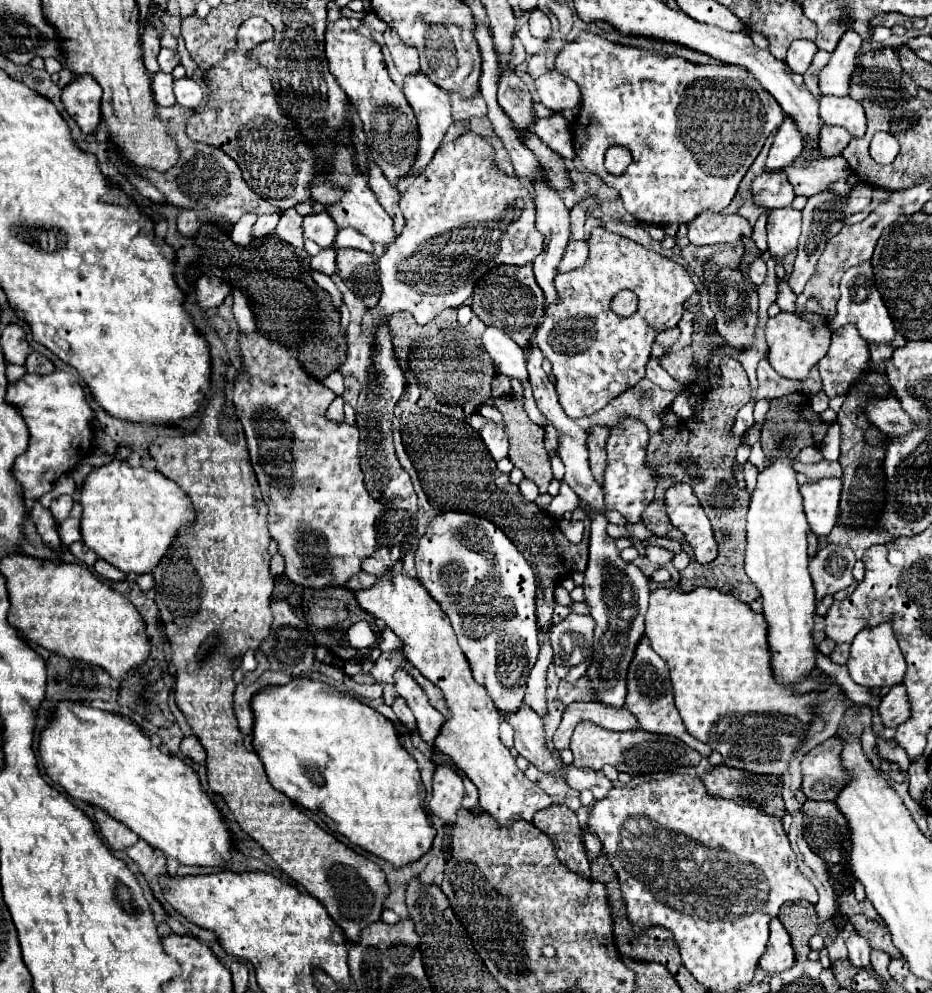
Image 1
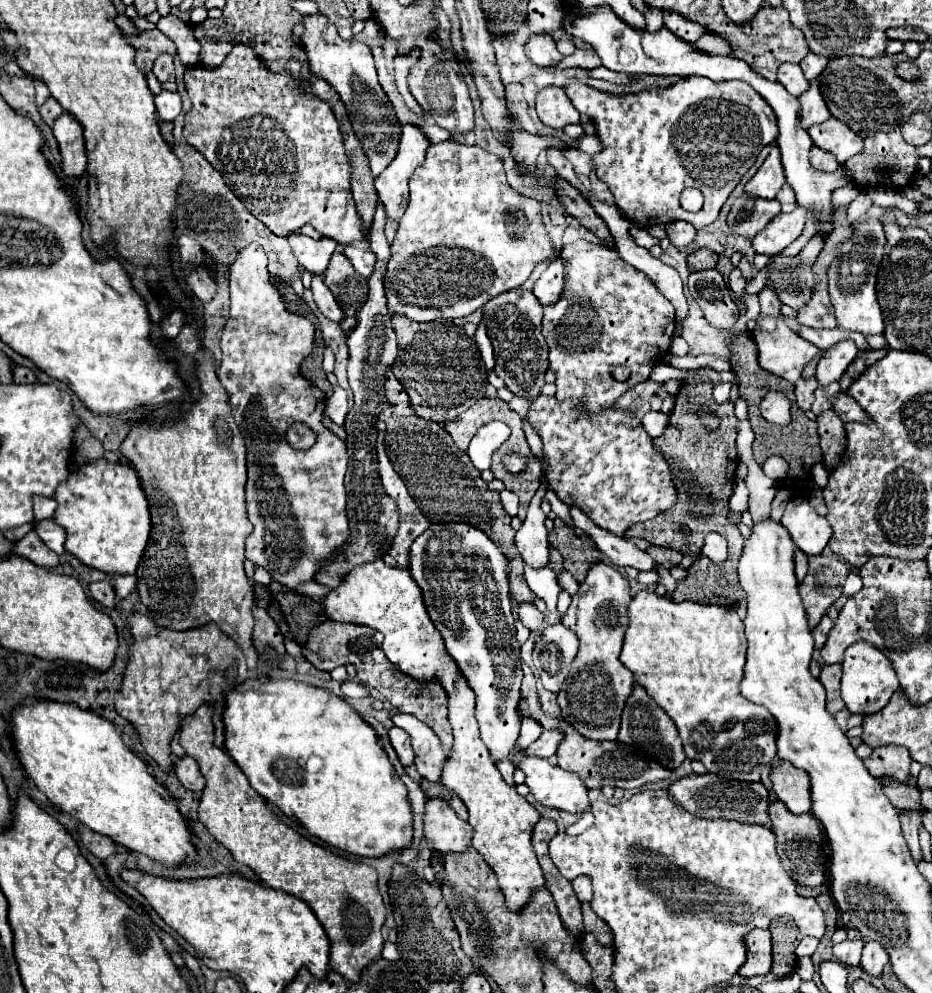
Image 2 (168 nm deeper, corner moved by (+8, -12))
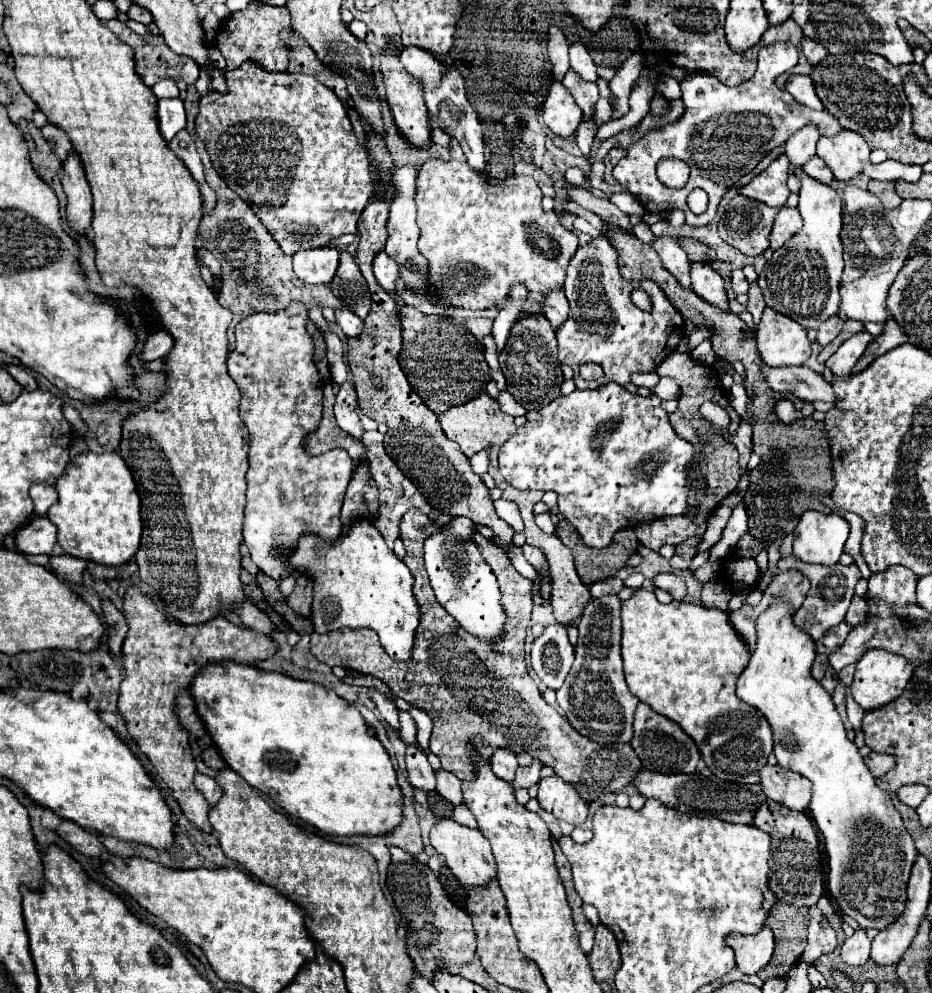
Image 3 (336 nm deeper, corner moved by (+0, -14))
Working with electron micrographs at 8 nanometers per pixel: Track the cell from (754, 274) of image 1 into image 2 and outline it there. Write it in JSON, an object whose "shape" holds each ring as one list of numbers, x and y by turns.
{"shape":[[733,268,733,272,729,274,729,288,737,294,737,296,741,296,743,294,743,288,747,286,747,282,743,280,743,276,741,276,741,270,739,268]]}

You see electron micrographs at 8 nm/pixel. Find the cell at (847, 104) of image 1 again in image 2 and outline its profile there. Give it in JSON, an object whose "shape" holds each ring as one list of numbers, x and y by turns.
{"shape":[[829,118,825,124,817,124,817,128,809,128,809,136,817,148,831,152,841,166,863,150,861,136,833,118]]}

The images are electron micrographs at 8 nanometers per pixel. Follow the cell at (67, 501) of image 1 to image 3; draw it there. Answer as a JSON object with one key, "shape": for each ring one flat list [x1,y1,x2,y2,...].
{"shape":[[35,484,31,486,31,498,35,504,35,514,37,516,45,516,47,510,57,502,57,490,53,486,45,486,45,484]]}

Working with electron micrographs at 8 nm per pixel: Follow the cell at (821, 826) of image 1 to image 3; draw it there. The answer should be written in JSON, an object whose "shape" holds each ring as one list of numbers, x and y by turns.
{"shape":[[767,800,755,814,757,828,771,836,771,890,783,902,789,902,797,908,815,906,825,892,823,870,821,870,821,850,817,828,805,812,789,810,773,800]]}

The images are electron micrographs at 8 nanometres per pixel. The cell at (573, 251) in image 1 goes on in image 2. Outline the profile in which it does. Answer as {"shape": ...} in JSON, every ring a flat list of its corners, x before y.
{"shape":[[559,258,551,260,547,270,535,282,535,296,543,306,555,304,563,292,563,264]]}

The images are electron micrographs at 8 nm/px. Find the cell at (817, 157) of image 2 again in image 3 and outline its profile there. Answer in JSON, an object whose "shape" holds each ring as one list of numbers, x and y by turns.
{"shape":[[813,156,805,166,803,170,811,176,811,178,817,178,819,182,825,182,825,184,833,184,835,178,833,178,833,172,829,172,829,168,825,166,825,162,821,162,821,158]]}

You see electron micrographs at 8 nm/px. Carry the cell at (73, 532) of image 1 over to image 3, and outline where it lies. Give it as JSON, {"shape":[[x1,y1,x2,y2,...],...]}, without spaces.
{"shape":[[33,518,15,534,15,544,25,554,51,554,57,544,57,528,49,518]]}

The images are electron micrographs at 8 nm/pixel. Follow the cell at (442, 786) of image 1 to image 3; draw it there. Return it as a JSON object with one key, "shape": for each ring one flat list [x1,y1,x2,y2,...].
{"shape":[[439,818,437,824,431,828,429,840,431,840,431,846,441,854,445,864,461,880,463,886,483,886,485,882,497,876,495,858,491,854,489,840,481,834,481,830,461,826,459,822,453,822,451,818]]}

